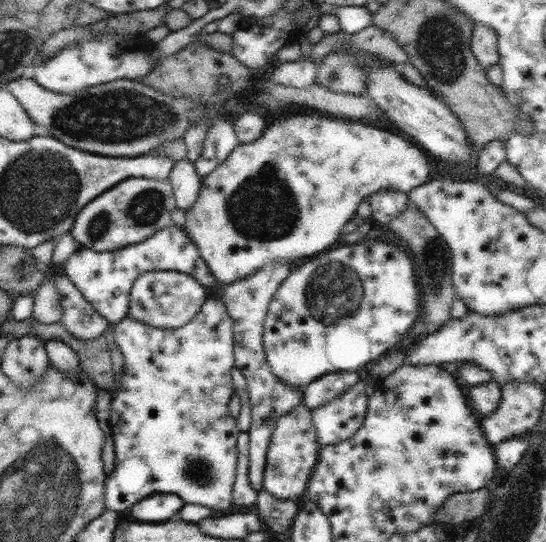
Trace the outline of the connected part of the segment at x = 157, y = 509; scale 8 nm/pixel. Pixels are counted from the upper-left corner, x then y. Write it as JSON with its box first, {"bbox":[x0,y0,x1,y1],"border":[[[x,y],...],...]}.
{"bbox":[130,494,182,524],"border":[[[154,494],[130,508],[130,520],[142,524],[162,524],[172,518],[178,518],[182,508],[182,500],[174,494]]]}

